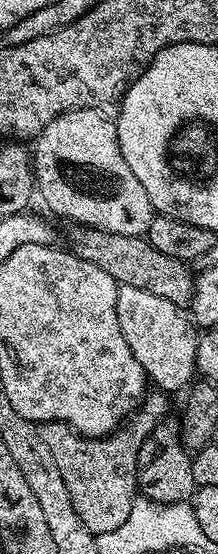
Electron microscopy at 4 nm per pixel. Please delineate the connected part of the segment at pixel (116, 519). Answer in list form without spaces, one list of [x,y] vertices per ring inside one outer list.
[[[163,393],[144,395],[135,412],[123,420],[122,427],[102,439],[86,439],[65,423],[38,424],[41,441],[49,445],[49,453],[53,453],[57,469],[65,477],[77,517],[94,535],[113,533],[113,529],[125,525],[137,498],[137,453],[157,424],[168,418],[167,399]]]

